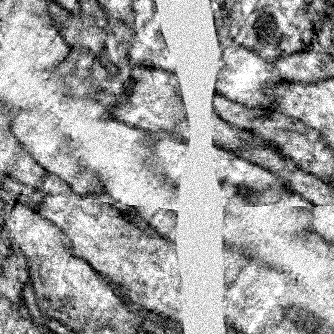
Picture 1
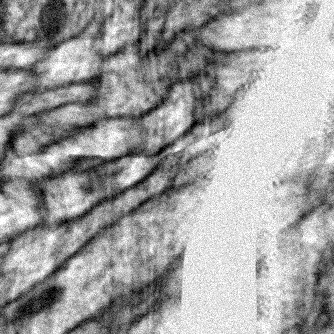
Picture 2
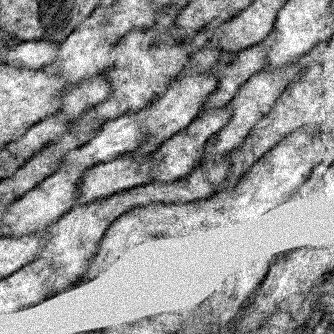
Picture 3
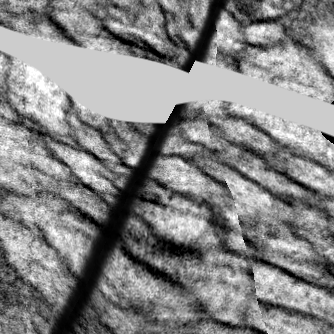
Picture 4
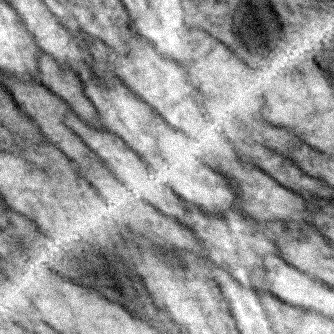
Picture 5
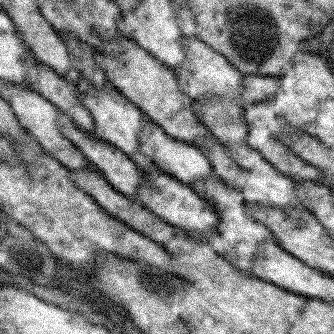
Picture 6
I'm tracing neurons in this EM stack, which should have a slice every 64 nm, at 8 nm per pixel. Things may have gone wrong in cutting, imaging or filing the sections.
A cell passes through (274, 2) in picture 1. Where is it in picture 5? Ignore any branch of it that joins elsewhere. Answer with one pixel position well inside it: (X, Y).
(269, 17)

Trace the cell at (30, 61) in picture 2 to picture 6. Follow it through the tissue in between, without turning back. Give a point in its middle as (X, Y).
(255, 89)

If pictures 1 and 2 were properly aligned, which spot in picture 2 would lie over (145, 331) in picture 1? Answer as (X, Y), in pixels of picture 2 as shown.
(152, 306)

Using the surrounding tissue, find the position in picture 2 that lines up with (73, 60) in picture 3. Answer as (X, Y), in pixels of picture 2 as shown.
(66, 62)

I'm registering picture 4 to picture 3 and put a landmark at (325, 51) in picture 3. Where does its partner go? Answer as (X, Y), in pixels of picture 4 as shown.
(26, 129)

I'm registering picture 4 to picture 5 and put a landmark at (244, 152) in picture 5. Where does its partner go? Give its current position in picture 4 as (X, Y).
(212, 176)

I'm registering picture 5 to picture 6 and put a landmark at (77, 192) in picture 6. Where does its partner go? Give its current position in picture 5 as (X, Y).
(79, 181)

